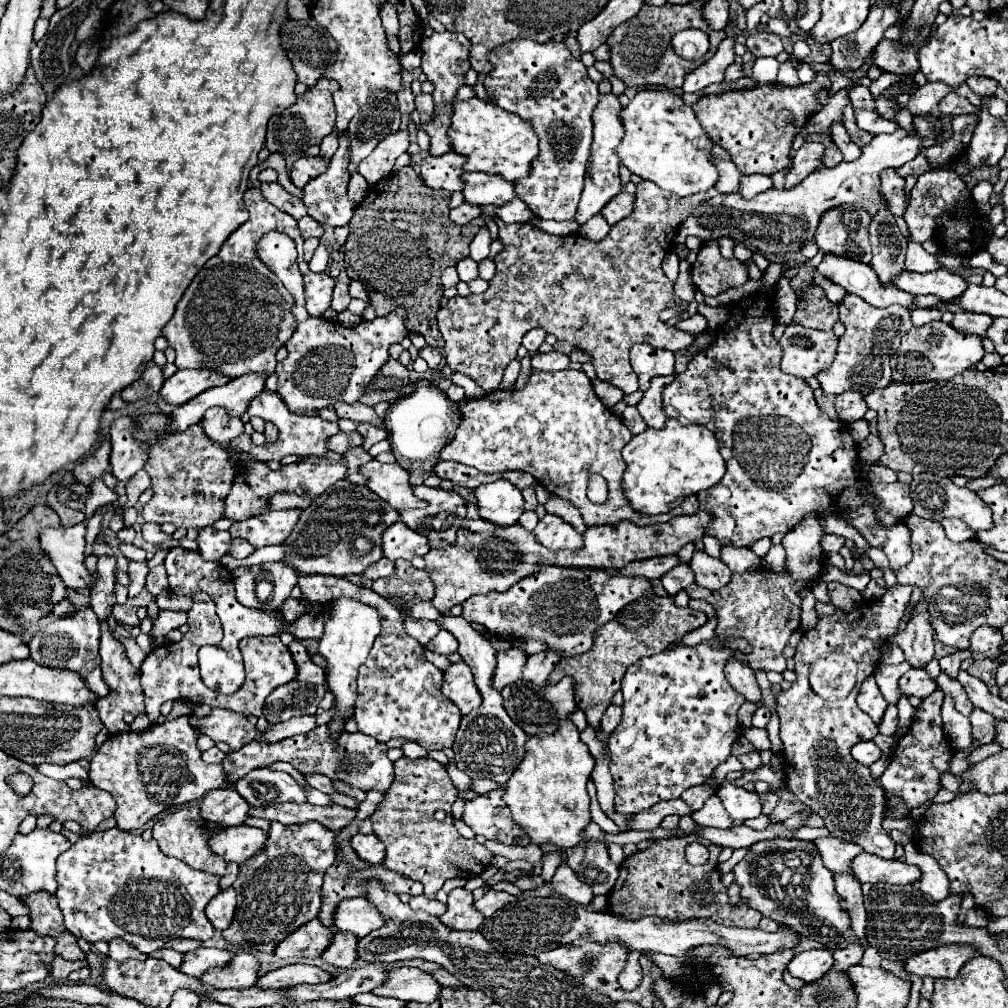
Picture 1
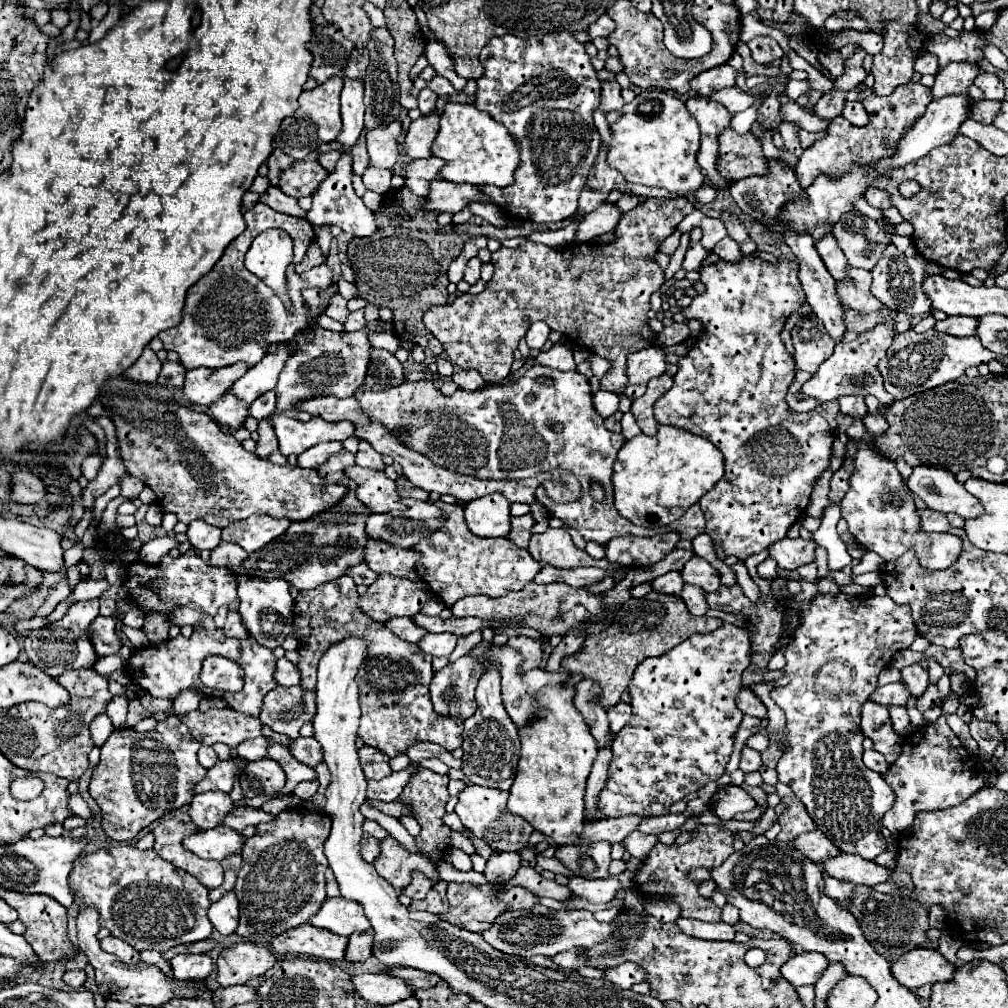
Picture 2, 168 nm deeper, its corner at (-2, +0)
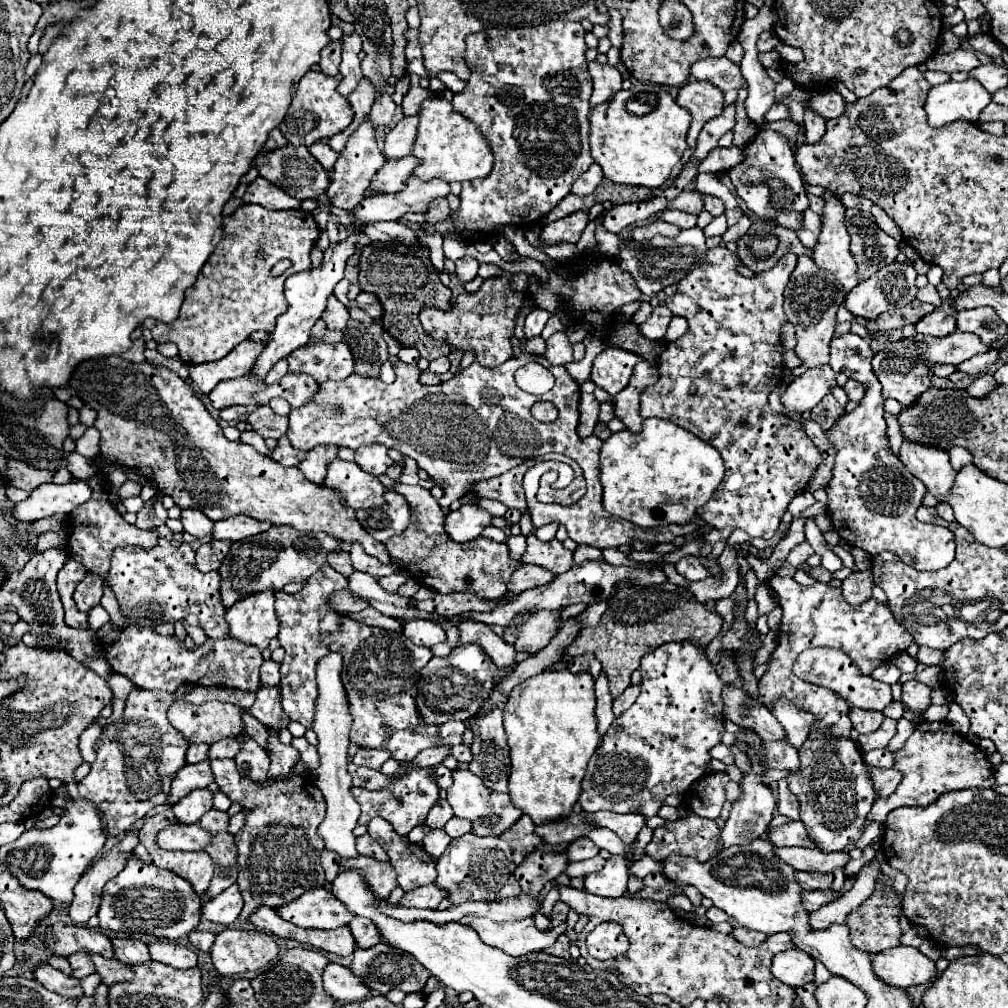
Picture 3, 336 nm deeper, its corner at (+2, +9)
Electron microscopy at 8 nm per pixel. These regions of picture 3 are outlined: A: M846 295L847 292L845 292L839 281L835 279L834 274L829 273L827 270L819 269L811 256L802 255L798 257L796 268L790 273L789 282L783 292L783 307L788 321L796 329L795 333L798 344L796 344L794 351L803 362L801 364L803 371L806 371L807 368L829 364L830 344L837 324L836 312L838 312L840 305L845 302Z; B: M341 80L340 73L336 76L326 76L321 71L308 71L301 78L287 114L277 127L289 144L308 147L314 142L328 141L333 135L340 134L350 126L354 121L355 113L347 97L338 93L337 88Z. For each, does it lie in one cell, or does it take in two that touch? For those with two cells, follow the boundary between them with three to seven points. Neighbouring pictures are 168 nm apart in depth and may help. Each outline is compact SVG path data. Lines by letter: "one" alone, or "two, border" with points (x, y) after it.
A: one
B: one

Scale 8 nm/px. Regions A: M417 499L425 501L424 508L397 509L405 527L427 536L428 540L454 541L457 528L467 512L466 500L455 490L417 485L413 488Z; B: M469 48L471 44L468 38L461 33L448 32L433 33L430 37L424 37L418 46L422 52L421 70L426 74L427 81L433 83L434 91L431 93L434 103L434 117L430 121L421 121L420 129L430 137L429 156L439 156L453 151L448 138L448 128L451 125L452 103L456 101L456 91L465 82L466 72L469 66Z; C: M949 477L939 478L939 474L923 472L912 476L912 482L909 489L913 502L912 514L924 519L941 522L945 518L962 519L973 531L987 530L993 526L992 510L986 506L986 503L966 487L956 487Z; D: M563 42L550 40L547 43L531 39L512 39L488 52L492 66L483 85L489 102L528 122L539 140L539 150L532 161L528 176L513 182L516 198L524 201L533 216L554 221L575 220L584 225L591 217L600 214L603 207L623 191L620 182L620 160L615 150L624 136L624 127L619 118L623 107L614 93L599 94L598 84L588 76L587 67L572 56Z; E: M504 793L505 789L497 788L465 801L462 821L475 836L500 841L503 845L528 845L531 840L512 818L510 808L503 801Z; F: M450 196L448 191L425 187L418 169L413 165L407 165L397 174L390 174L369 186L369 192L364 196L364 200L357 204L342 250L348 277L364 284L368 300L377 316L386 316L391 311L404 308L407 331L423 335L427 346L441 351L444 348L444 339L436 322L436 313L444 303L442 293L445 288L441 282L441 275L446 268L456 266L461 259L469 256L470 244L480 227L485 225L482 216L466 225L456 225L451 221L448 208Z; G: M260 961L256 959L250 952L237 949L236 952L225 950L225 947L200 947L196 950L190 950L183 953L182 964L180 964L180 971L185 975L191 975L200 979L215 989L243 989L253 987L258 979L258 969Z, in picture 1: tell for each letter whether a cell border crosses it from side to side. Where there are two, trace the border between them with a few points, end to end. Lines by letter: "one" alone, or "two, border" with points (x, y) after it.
A: one
B: one
C: one
D: two, border (599, 94), (591, 114), (589, 160), (575, 219)
E: one
F: one
G: two, border (233, 952), (226, 964), (209, 968), (199, 978)

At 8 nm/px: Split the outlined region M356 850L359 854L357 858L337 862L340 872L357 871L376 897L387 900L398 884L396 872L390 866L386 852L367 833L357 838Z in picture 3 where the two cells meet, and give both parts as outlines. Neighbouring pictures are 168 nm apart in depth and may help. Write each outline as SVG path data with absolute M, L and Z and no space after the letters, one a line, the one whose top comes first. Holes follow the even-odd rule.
M367 833L359 836L356 840L356 850L361 857L378 859L378 862L389 863L389 857L382 846L375 842Z
M360 855L347 861L337 862L341 871L357 871L366 886L374 891L379 899L387 900L394 888L397 888L396 872L389 863L378 862L378 859Z

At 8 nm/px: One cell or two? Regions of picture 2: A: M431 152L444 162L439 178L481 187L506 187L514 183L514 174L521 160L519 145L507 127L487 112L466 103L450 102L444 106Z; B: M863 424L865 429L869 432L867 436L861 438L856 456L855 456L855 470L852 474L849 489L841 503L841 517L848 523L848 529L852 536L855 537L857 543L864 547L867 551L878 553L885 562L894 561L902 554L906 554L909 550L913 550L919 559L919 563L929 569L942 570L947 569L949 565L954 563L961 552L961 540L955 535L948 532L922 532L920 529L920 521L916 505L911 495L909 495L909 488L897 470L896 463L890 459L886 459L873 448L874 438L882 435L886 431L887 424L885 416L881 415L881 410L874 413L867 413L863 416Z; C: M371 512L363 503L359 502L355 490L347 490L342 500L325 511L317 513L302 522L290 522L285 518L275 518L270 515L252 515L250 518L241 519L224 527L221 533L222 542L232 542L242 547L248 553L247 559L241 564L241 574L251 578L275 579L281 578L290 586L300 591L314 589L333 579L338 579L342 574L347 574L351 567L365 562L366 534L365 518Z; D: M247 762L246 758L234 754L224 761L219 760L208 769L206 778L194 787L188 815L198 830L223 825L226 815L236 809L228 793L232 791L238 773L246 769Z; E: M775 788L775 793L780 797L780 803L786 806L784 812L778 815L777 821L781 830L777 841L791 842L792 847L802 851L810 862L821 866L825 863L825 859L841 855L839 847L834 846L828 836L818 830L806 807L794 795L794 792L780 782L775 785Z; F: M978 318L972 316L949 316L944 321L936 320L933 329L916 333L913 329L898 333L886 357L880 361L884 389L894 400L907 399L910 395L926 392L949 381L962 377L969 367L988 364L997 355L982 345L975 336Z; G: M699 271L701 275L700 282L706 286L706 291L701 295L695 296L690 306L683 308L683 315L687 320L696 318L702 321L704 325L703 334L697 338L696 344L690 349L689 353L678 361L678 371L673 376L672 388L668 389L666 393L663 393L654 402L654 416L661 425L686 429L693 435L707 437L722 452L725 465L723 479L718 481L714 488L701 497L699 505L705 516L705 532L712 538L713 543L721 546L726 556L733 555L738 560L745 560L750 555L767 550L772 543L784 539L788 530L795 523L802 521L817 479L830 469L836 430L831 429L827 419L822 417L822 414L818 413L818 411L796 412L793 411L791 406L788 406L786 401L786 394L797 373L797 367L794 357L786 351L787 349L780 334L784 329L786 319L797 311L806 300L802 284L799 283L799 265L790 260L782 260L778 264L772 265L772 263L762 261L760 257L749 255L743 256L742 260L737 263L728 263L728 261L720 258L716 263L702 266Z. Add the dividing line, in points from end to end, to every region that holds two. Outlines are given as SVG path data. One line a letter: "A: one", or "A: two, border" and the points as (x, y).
A: one
B: one
C: two, border (290, 522), (283, 532), (264, 546), (248, 554)
D: two, border (194, 794), (207, 790), (223, 790), (227, 794)
E: two, border (817, 830), (800, 833), (791, 842)
F: two, border (933, 328), (953, 336), (974, 336)
G: one

